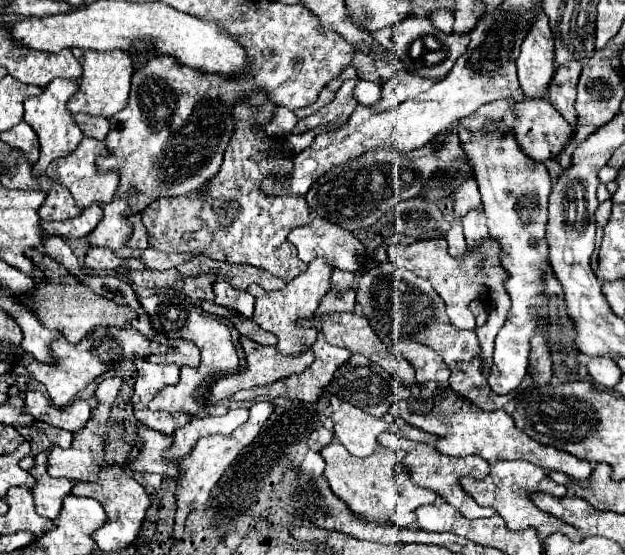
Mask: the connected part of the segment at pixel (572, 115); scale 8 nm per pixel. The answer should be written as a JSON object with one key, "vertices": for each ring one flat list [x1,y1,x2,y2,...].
{"vertices":[[572,60,558,66,554,72,554,78,550,82,546,98,552,102,552,106,566,118,566,122,574,124,576,122,576,110,574,110,574,100,576,100,576,84,582,71,582,65,577,60]]}

